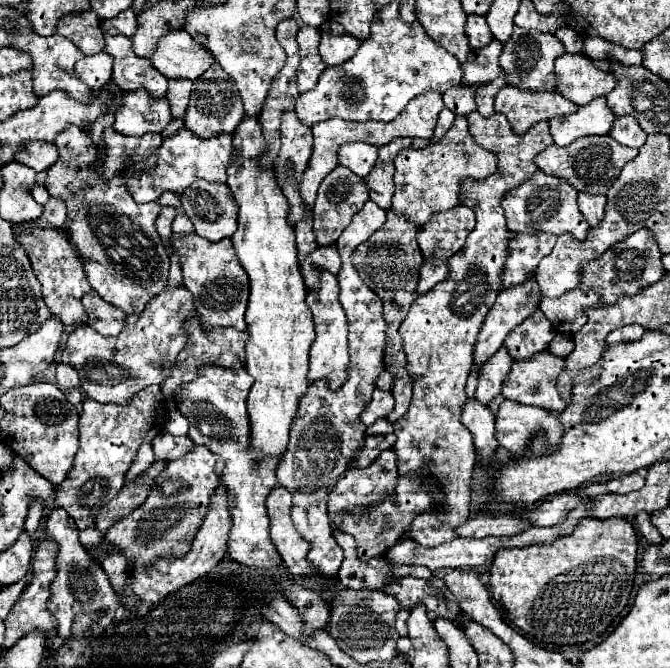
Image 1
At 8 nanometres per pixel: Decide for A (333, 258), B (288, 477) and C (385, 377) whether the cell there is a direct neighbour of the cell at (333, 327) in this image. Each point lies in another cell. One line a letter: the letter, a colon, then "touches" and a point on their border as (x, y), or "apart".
A: touches (329, 272)
B: touches (347, 343)
C: apart

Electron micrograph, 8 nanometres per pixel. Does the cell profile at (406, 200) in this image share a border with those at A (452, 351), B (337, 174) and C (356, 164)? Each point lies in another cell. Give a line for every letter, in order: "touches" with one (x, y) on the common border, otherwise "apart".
A: touches (482, 148)
B: apart
C: apart

